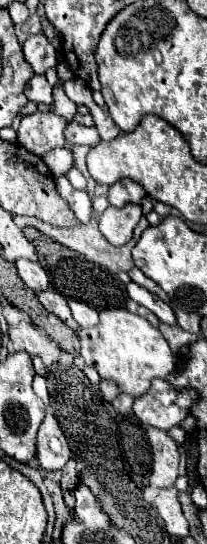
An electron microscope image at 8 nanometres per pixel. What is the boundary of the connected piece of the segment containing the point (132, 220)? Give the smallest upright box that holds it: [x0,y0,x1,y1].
[99,204,141,246]

